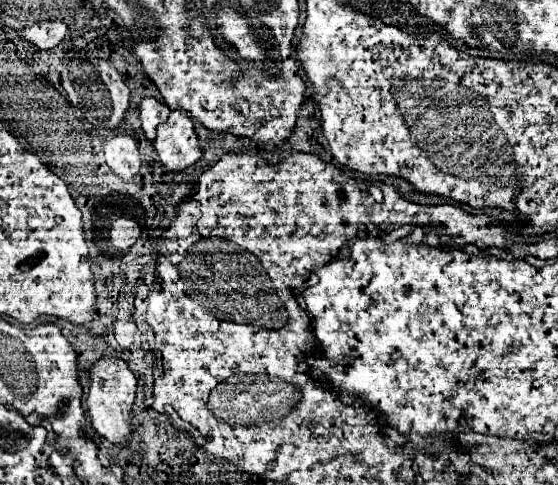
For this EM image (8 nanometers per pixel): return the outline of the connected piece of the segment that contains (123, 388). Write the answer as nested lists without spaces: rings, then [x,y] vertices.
[[[103,356],[89,368],[89,394],[87,410],[91,416],[91,426],[97,434],[107,438],[113,444],[127,444],[131,438],[131,418],[133,418],[133,400],[137,390],[137,378],[127,368],[127,362],[117,356]]]

